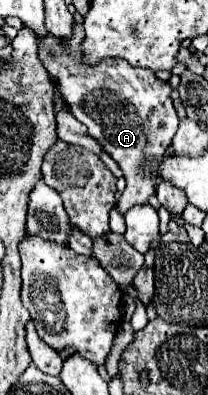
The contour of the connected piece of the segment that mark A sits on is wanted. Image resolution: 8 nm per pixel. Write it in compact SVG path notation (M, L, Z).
M53 35L39 45L39 57L45 69L59 81L71 113L87 125L89 135L103 145L125 173L127 187L117 201L117 211L125 215L133 205L147 205L157 187L157 163L167 153L179 125L171 99L171 83L157 79L151 69L131 67L117 57L99 61L97 65L85 65L75 55L65 55L63 47L55 49L51 57L49 51L53 45L59 45Z

